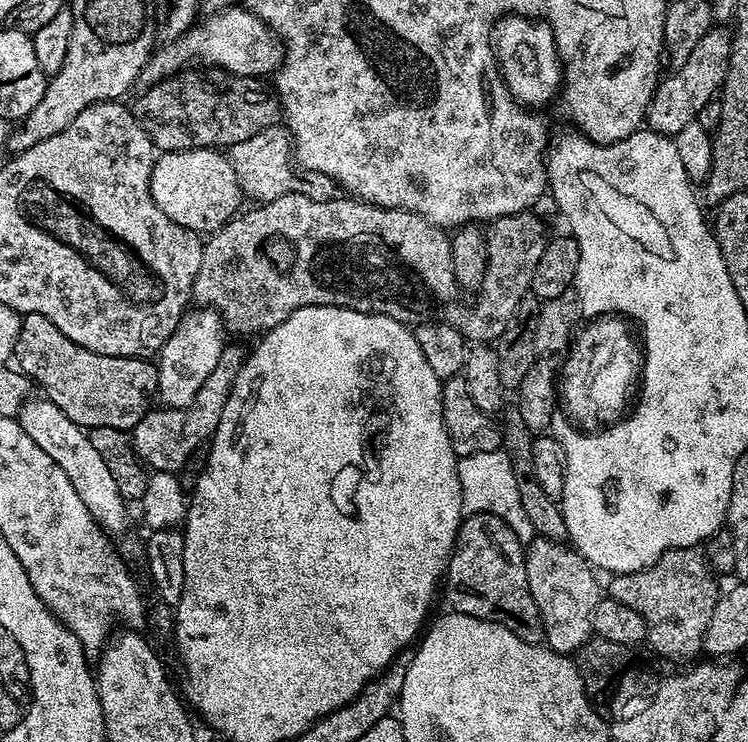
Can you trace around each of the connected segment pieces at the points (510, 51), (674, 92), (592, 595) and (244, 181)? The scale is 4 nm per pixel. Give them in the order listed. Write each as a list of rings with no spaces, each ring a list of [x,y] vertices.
[[[505,16],[495,25],[494,47],[504,85],[513,98],[532,110],[540,110],[555,96],[557,99],[562,88],[562,69],[554,34],[548,24],[527,16]]]
[[[716,26],[699,40],[698,45],[690,52],[690,57],[670,76],[665,75],[657,85],[648,107],[646,124],[653,132],[675,136],[699,117],[710,102],[719,93],[724,84],[728,70],[729,50],[732,49],[732,35],[724,26]]]
[[[533,539],[527,545],[524,561],[530,594],[534,594],[542,614],[547,647],[553,652],[579,653],[580,647],[594,636],[592,615],[594,606],[602,599],[601,585],[596,585],[597,573],[575,548],[558,540]]]
[[[284,126],[270,130],[262,130],[262,134],[254,134],[254,138],[246,138],[246,142],[231,145],[226,152],[230,166],[234,166],[234,174],[240,183],[241,193],[252,202],[265,204],[274,198],[282,198],[282,194],[297,192],[306,194],[306,198],[314,198],[318,202],[326,202],[337,195],[338,185],[326,174],[305,172],[298,167],[294,159],[294,141]]]

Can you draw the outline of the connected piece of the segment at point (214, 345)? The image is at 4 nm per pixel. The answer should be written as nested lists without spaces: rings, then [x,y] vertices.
[[[197,307],[184,313],[180,324],[170,334],[158,353],[158,396],[169,408],[185,410],[194,402],[194,394],[202,390],[202,382],[210,378],[218,358],[222,358],[226,347],[226,329],[220,313],[214,308]]]

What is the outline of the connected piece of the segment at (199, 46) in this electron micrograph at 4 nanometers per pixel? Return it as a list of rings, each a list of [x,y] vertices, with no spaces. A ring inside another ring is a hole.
[[[233,6],[223,12],[205,15],[192,25],[182,36],[175,37],[168,44],[157,47],[148,64],[140,72],[139,83],[144,86],[159,84],[169,76],[175,76],[197,60],[200,64],[213,64],[216,70],[234,76],[255,76],[268,78],[279,68],[284,58],[284,46],[280,37],[243,6]]]

